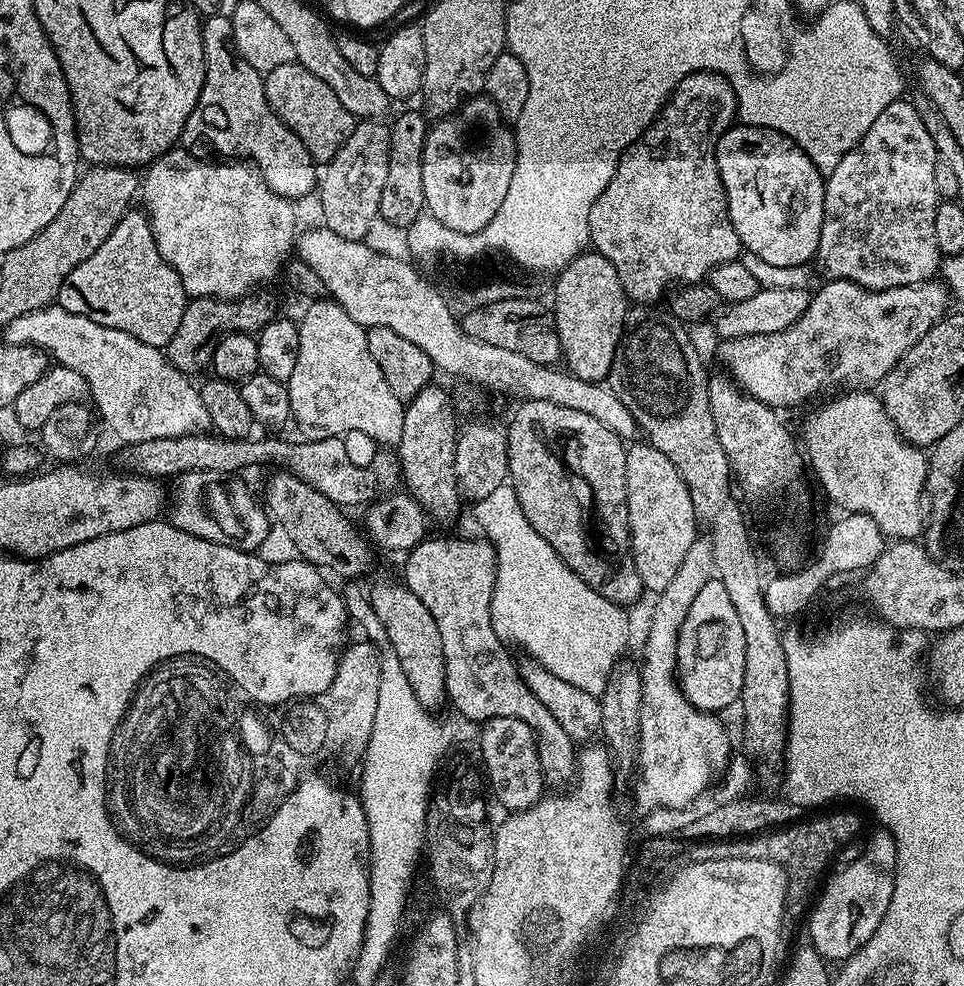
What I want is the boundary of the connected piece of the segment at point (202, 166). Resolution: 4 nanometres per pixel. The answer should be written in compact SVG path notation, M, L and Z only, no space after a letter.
M180 151L167 152L164 156L159 156L157 160L147 165L145 172L148 173L142 176L142 183L138 188L139 195L141 197L144 195L142 208L148 213L148 221L154 230L154 242L158 246L162 258L166 258L166 262L170 262L170 266L174 266L178 278L182 278L182 286L192 298L210 296L213 300L239 300L241 296L247 296L261 286L268 286L268 283L275 276L281 275L282 265L289 259L290 253L293 251L294 241L298 236L298 227L296 228L297 205L293 201L274 194L274 190L270 190L270 186L266 186L266 182L251 163L220 162L224 164L207 164L206 161L199 160L198 157L191 156L188 152Z

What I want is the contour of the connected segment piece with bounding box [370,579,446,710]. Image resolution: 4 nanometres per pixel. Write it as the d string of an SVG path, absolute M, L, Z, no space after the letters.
M399 579L378 581L373 588L370 588L370 599L374 612L386 626L386 632L398 652L398 660L419 702L429 710L445 707L442 639L430 611Z

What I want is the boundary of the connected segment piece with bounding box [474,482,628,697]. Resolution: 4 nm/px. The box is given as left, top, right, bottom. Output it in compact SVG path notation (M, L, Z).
M504 483L493 490L486 498L475 501L476 524L481 528L483 539L488 540L496 551L497 572L493 588L493 600L490 602L490 614L493 618L494 633L508 646L517 644L528 651L527 655L542 665L550 674L562 678L562 682L570 682L570 686L578 686L578 690L586 690L591 696L599 697L607 685L607 680L621 663L620 655L628 644L628 616L621 605L602 598L595 592L526 522L526 514L522 514L522 506L518 506L518 494L514 494L511 483Z

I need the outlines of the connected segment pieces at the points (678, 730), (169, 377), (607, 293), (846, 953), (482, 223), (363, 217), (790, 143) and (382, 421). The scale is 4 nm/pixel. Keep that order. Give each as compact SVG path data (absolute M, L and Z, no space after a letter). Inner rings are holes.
M698 538L690 542L690 550L686 550L686 558L674 574L674 578L655 597L656 605L652 608L652 617L648 620L648 637L644 640L644 661L638 664L641 678L641 710L638 768L640 781L636 784L636 800L644 810L664 807L687 808L702 790L706 790L712 776L712 751L716 748L716 739L720 736L720 724L715 715L698 710L684 697L676 679L676 647L682 622L686 622L686 614L690 614L690 606L694 598L702 591L702 586L714 578L714 550L711 539Z
M49 306L14 318L14 322L2 329L2 336L9 344L32 344L35 348L43 348L57 365L78 370L88 384L88 396L99 419L103 423L105 420L109 430L124 444L150 442L154 438L195 436L197 433L207 433L212 428L210 414L206 406L202 406L199 387L195 383L192 385L188 381L191 379L179 372L161 349L146 346L146 342L138 342L138 338L122 330L90 322L90 318L82 314L70 314L70 310L59 306Z
M585 250L559 269L557 276L554 315L563 363L567 371L586 382L607 381L630 307L618 270L601 252Z
M879 831L869 838L857 860L827 877L822 891L811 905L807 939L824 961L849 960L858 949L866 946L890 906L896 877L896 840L891 832Z
M469 98L457 111L439 117L435 123L429 127L422 150L422 190L427 215L438 218L442 226L455 232L481 232L490 222L490 218L498 214L498 206L502 206L506 190L510 190L510 178L514 178L516 165L515 131L501 116L496 103L487 98Z
M360 120L356 129L346 138L346 142L334 154L332 160L323 165L318 176L318 197L320 196L320 212L324 215L323 227L334 230L338 238L364 240L371 230L372 223L377 223L382 202L382 186L386 186L386 170L390 166L390 134L389 125L375 120Z
M737 123L725 130L717 142L716 165L726 194L730 222L734 226L734 234L738 234L741 249L756 254L773 266L807 265L818 250L824 217L825 177L816 169L812 159L792 139L773 128Z
M321 298L307 305L304 317L299 317L298 363L294 365L294 374L287 380L292 420L305 441L321 440L331 436L347 437L347 432L357 432L360 436L369 436L380 444L399 445L402 438L402 418L405 401L394 398L378 362L370 355L368 333L342 306L331 298Z

